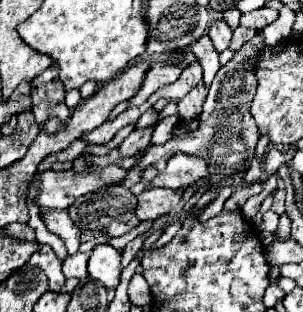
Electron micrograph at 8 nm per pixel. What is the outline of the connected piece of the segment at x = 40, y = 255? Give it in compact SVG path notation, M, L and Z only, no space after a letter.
M39 245L39 249L29 257L27 267L39 267L47 275L51 291L59 291L65 283L61 273L61 259L57 259L57 255L47 245Z

